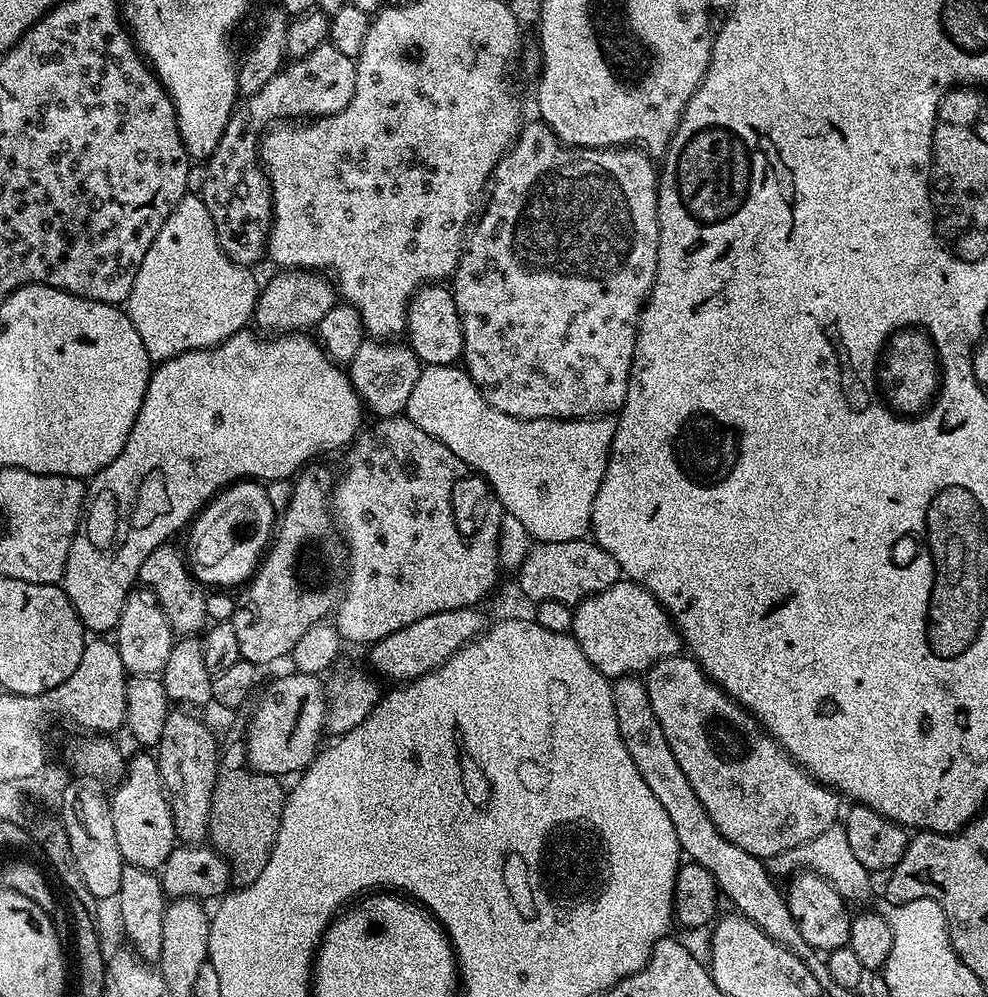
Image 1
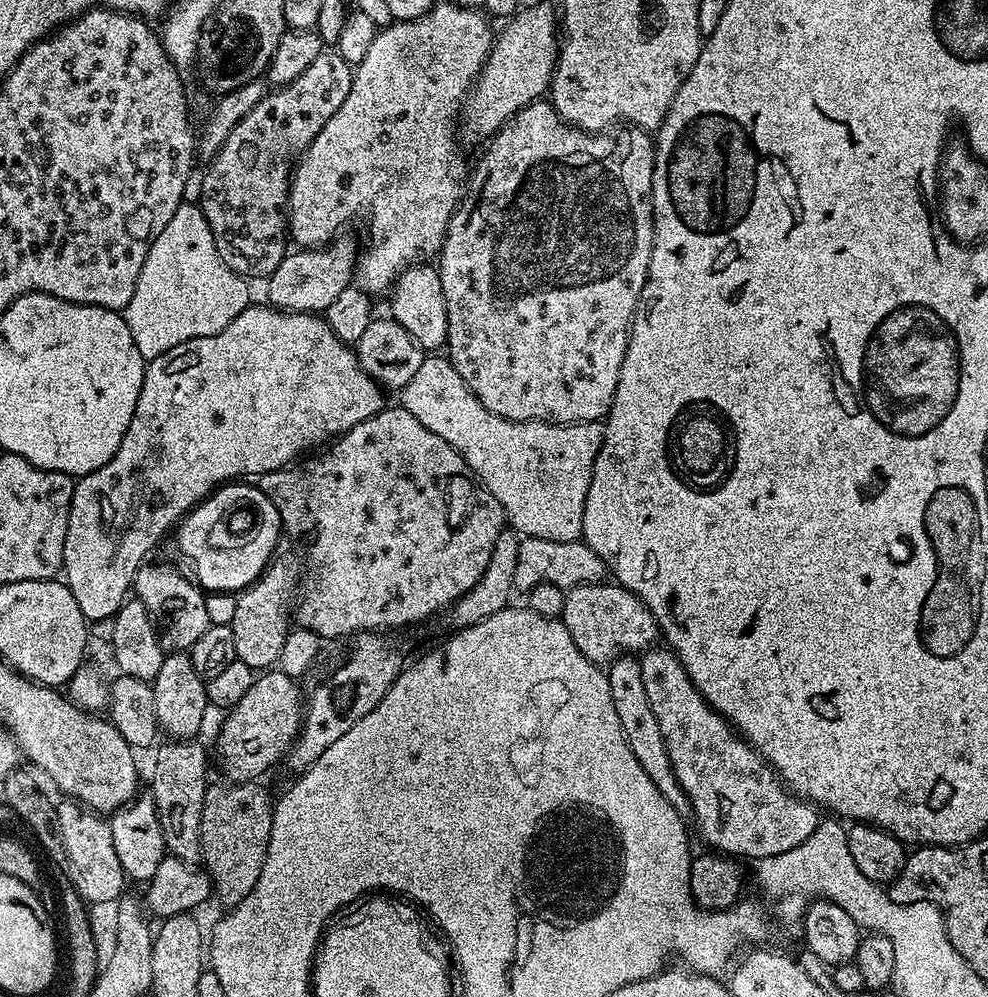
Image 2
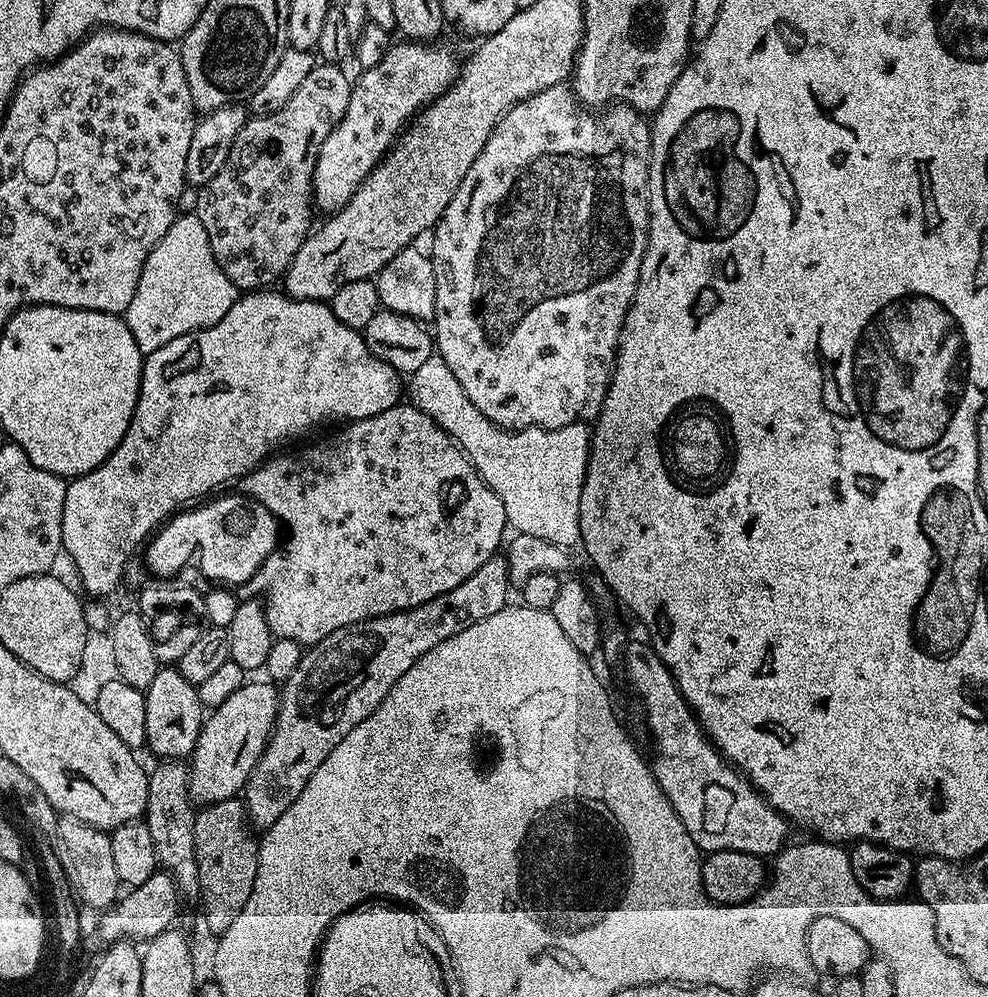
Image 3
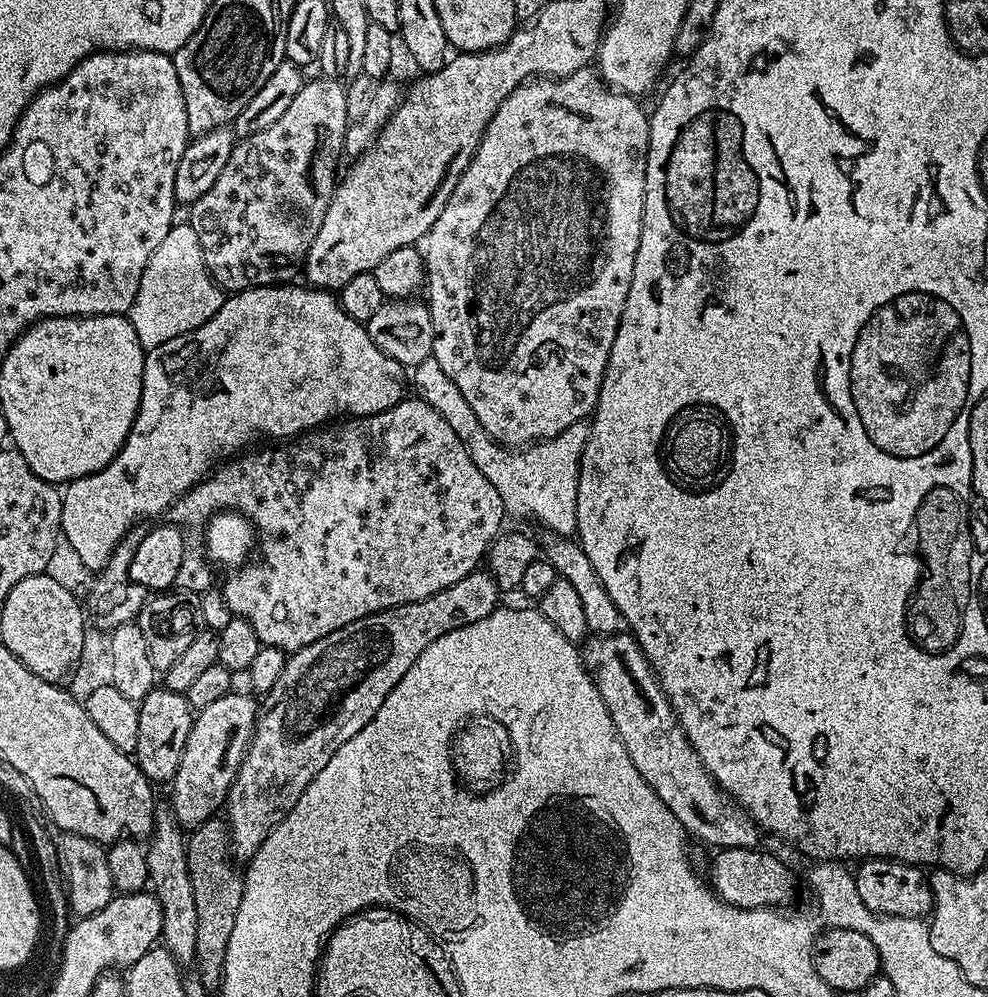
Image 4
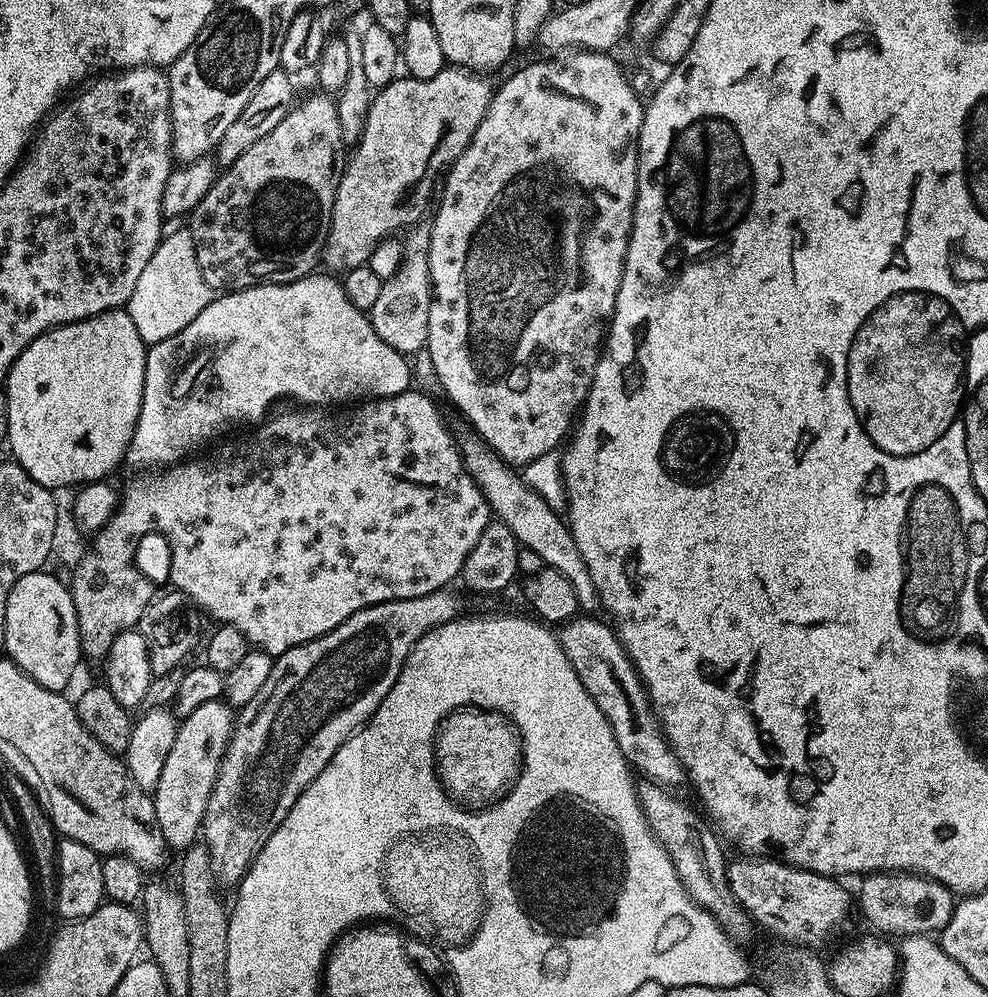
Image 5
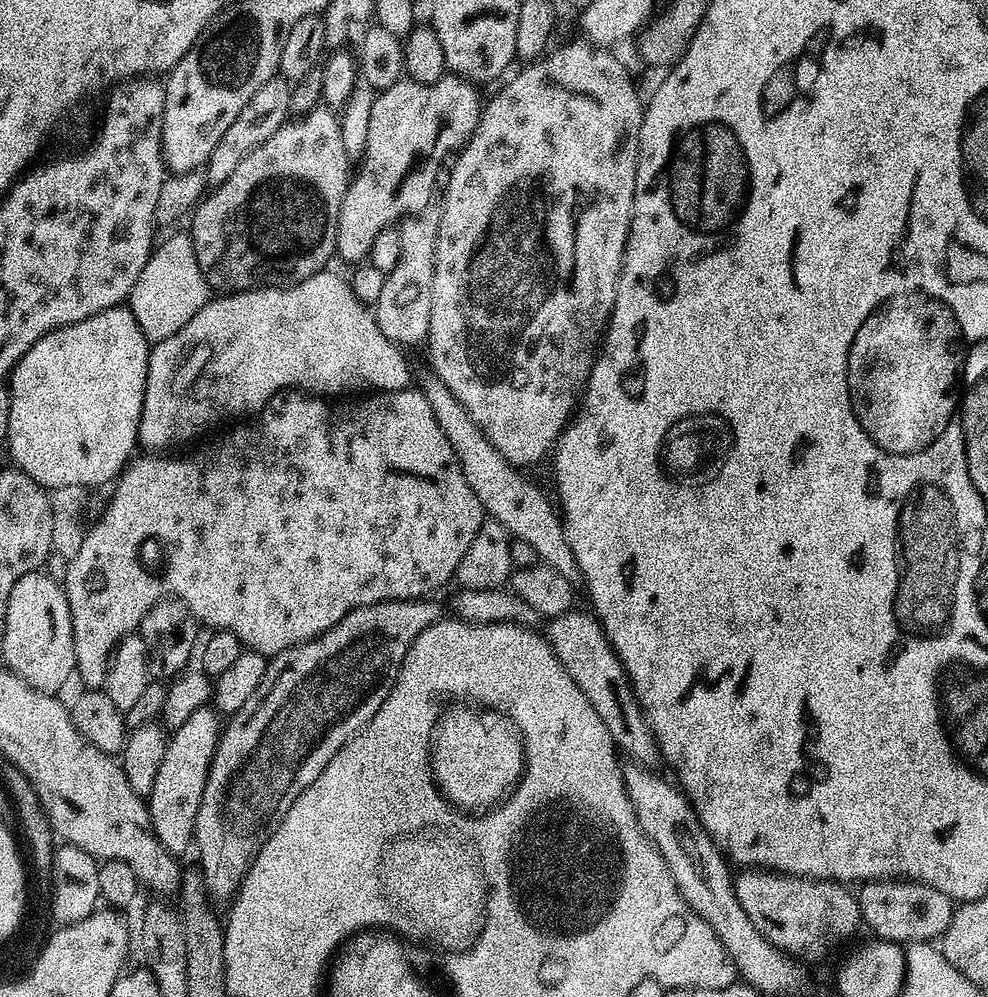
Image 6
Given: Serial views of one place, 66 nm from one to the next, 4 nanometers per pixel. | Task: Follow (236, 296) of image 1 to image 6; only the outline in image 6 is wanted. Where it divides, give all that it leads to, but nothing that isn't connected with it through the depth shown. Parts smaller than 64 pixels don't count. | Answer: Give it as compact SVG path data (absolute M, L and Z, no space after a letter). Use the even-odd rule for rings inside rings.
M182 231L164 244L153 247L146 266L142 266L142 274L138 274L138 282L134 282L134 290L129 294L126 304L131 308L138 326L142 326L142 334L150 342L170 338L170 334L178 334L198 310L208 303L210 289L202 270L198 266L198 258L194 254L191 235Z

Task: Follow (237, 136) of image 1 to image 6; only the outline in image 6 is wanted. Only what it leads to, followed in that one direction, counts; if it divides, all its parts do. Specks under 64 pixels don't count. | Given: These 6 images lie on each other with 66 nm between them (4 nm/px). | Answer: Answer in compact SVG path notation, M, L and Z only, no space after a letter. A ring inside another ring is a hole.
M317 106L310 112L305 112L299 118L289 119L266 142L262 142L226 178L226 182L215 185L196 205L191 213L192 228L190 235L194 254L198 258L198 266L206 278L209 289L227 290L234 292L251 292L254 288L289 288L291 284L301 284L306 278L310 278L316 272L325 271L328 259L333 259L336 250L336 227L338 226L338 210L350 179L350 161L346 154L346 149L342 144L342 134L340 133L340 121L337 113L327 106Z

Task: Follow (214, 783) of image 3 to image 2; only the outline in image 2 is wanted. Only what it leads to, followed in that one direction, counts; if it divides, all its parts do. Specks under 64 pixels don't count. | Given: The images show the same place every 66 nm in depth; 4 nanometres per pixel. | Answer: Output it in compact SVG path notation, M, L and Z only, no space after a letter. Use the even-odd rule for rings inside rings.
M264 670L225 716L216 736L217 746L224 748L224 772L229 781L252 782L285 759L302 724L302 692L293 677L279 670Z

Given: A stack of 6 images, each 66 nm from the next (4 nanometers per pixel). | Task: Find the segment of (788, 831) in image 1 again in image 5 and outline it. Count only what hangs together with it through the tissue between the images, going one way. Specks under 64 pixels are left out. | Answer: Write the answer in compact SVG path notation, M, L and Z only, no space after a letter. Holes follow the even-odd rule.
M580 614L567 621L558 632L562 650L570 666L574 666L578 682L586 686L586 694L590 694L590 698L598 702L598 710L606 714L606 722L610 722L610 730L614 730L618 750L622 750L626 762L639 775L641 772L645 781L659 784L669 790L675 789L675 784L686 780L684 767L664 734L652 701L648 699L648 690L632 664L628 651L624 649L617 629L611 623L603 624L596 619L600 618Z

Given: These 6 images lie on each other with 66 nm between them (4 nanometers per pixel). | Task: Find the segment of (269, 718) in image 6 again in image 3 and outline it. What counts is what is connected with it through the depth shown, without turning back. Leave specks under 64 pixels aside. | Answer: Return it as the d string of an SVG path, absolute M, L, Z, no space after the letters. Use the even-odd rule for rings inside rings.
M497 554L482 562L462 586L454 586L454 590L446 590L446 594L422 602L422 606L342 626L311 645L290 678L279 685L276 727L244 784L242 803L251 827L266 830L278 822L294 798L302 794L314 770L326 762L330 750L379 706L390 694L390 686L414 666L418 657L434 650L438 642L462 634L466 626L474 626L474 622L508 607L505 595L509 587L507 558Z

